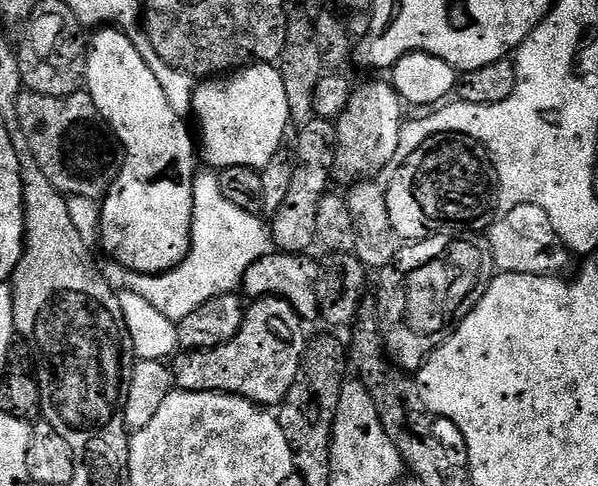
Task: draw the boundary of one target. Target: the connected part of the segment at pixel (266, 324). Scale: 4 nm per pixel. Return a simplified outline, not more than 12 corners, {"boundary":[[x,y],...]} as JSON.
{"boundary":[[259,298],[239,332],[172,359],[176,389],[277,408],[301,378],[303,320]]}

